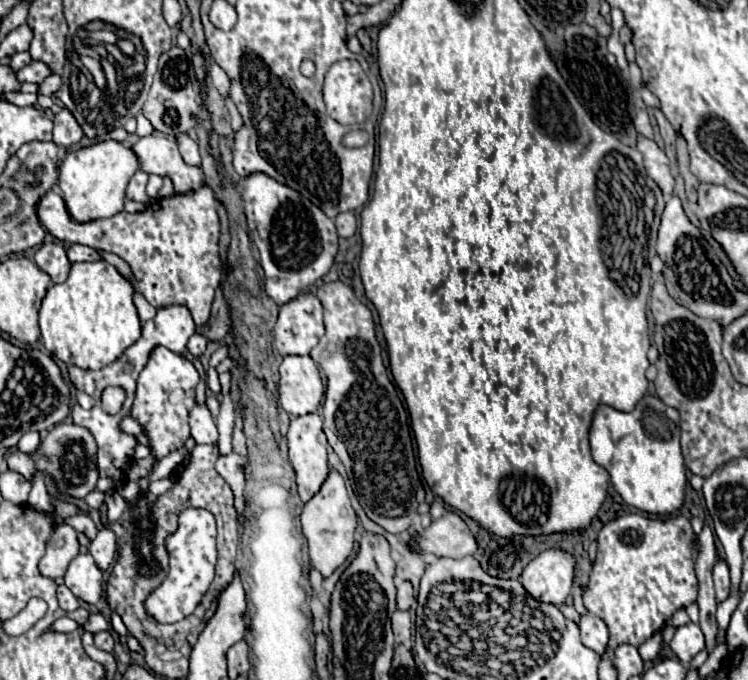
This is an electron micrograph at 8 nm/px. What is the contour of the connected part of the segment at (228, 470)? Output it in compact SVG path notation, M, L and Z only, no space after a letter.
M238 454L220 456L218 462L216 462L218 474L228 482L228 486L234 492L234 506L236 506L236 512L240 516L238 518L240 526L246 522L246 516L244 516L244 510L246 510L246 502L244 502L244 486L246 486L244 466L246 466L246 460L242 456L238 456Z

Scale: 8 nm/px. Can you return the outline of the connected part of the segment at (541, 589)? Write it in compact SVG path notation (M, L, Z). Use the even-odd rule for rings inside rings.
M548 548L524 568L520 582L536 600L560 606L572 590L574 564L570 552Z

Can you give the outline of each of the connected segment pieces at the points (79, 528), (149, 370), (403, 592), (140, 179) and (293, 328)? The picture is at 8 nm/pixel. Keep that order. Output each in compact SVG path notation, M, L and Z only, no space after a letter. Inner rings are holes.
M72 516L72 518L66 518L64 522L68 522L76 532L84 532L90 540L94 540L98 528L96 524L90 520L90 516Z
M162 346L150 352L150 360L142 368L136 380L136 398L134 398L130 416L136 422L140 422L140 426L146 432L154 466L158 466L158 462L170 452L180 450L184 442L190 438L188 416L190 416L190 408L194 408L196 404L194 402L196 384L198 384L198 372L188 358L176 352L170 352L168 348L162 348Z
M400 580L400 582L396 584L396 588L398 588L398 608L400 608L400 610L408 610L410 604L414 602L412 584L410 584L408 580Z
M138 170L138 172L132 176L130 184L128 184L126 196L128 196L130 200L142 202L142 204L150 204L150 202L154 202L154 198L150 198L150 196L146 194L146 184L148 184L148 174L142 172L142 170Z
M310 290L280 306L274 324L274 342L282 356L308 354L324 334L322 302Z

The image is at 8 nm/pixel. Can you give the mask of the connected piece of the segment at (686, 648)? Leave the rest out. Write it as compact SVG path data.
M686 624L676 628L676 634L670 642L672 652L682 664L688 664L700 650L704 650L704 634L698 624Z

